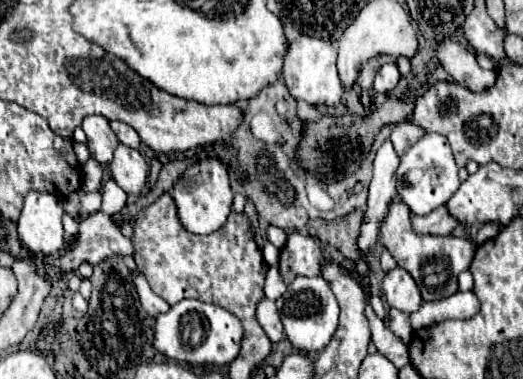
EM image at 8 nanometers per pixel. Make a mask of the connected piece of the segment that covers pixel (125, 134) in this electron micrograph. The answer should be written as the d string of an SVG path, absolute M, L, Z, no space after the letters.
M110 121L110 127L112 127L112 131L116 133L116 137L118 137L118 141L122 145L128 145L132 149L140 147L140 137L138 137L138 133L130 125L126 125L122 121Z

